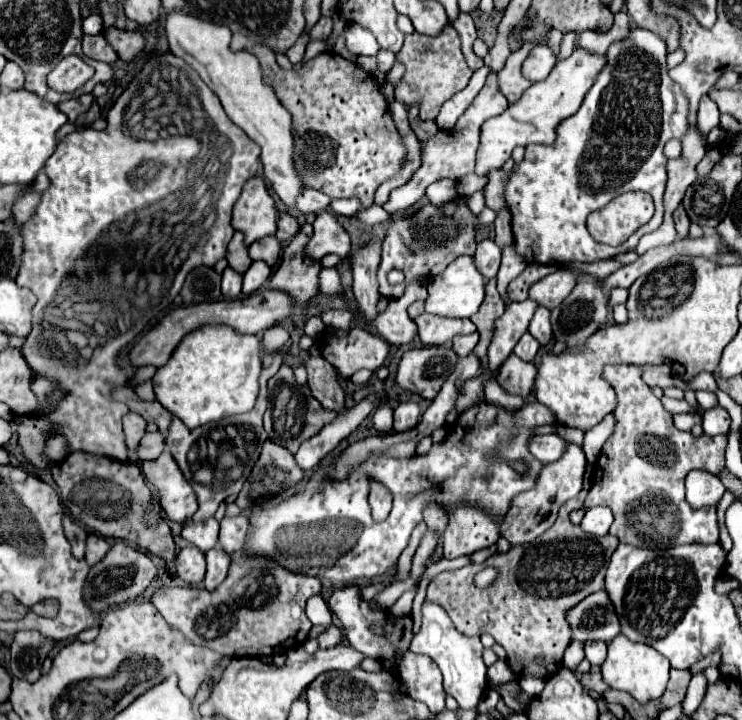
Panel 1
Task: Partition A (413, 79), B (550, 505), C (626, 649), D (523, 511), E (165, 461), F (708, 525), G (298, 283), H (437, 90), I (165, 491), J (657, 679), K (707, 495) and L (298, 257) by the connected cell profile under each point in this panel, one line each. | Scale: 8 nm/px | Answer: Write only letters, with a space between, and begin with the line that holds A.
A H
B D
C J
E I
F
G L
K

